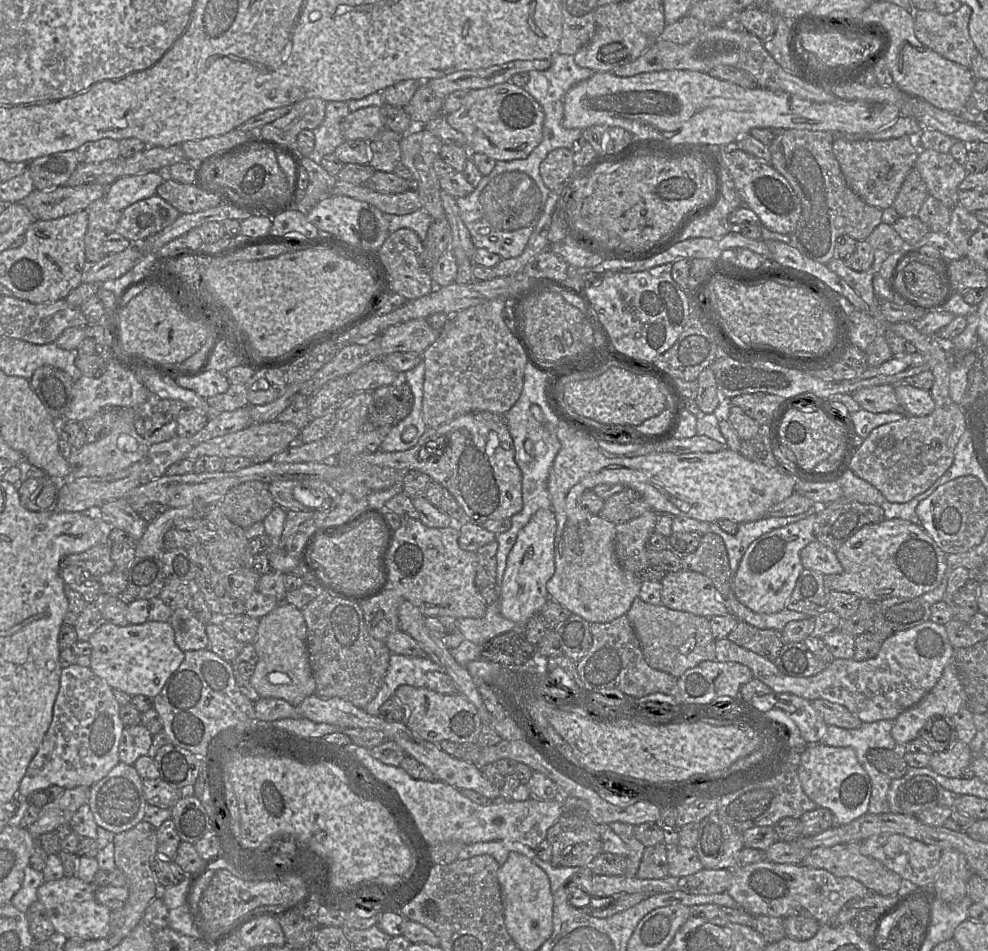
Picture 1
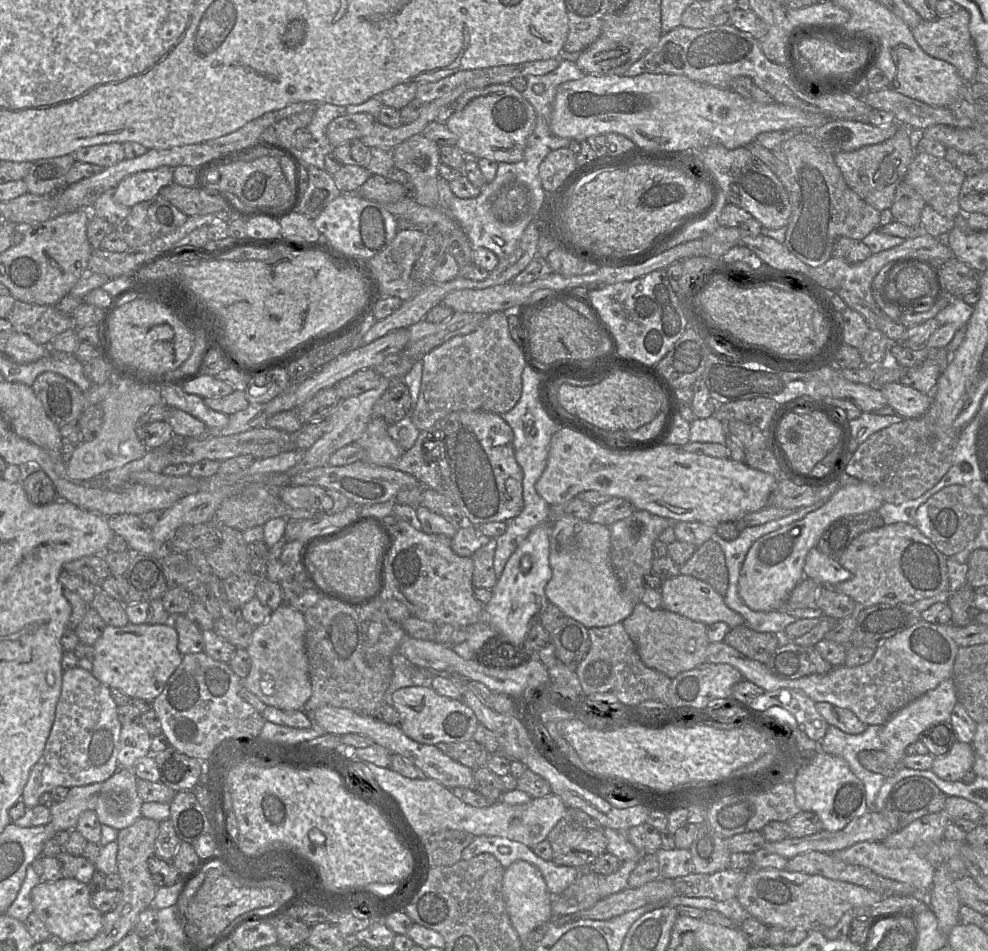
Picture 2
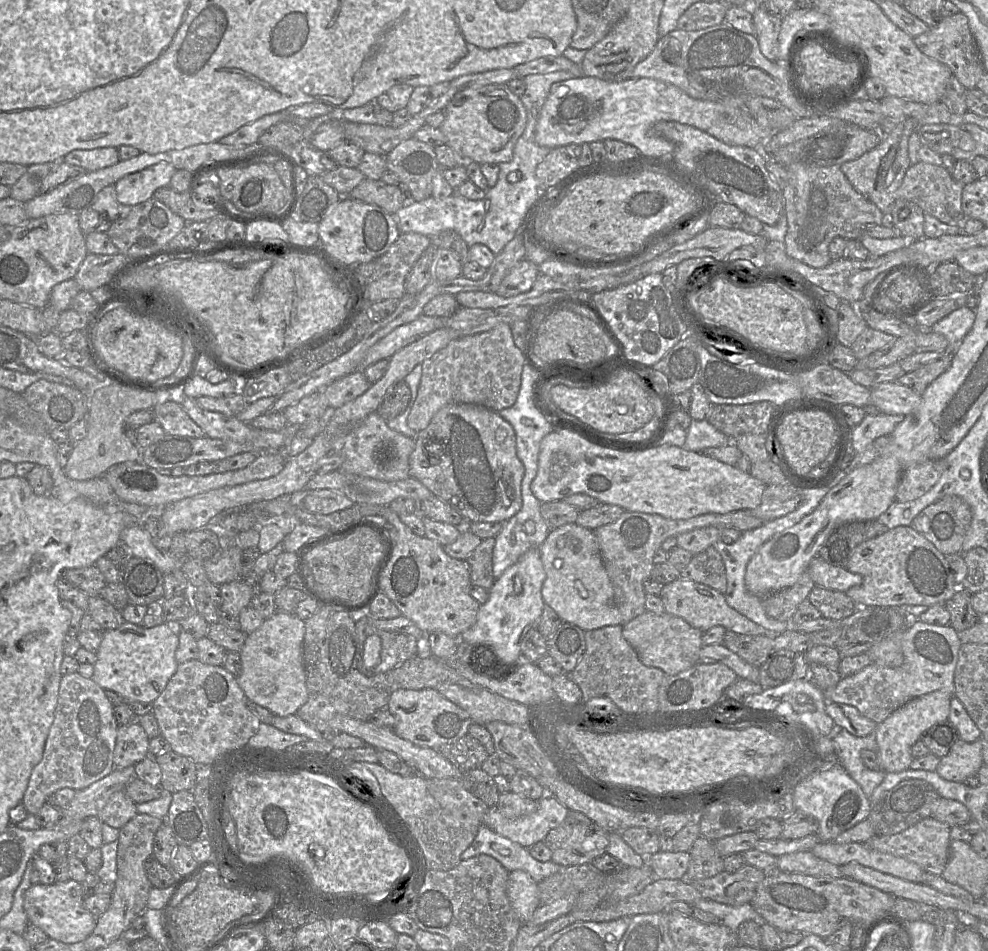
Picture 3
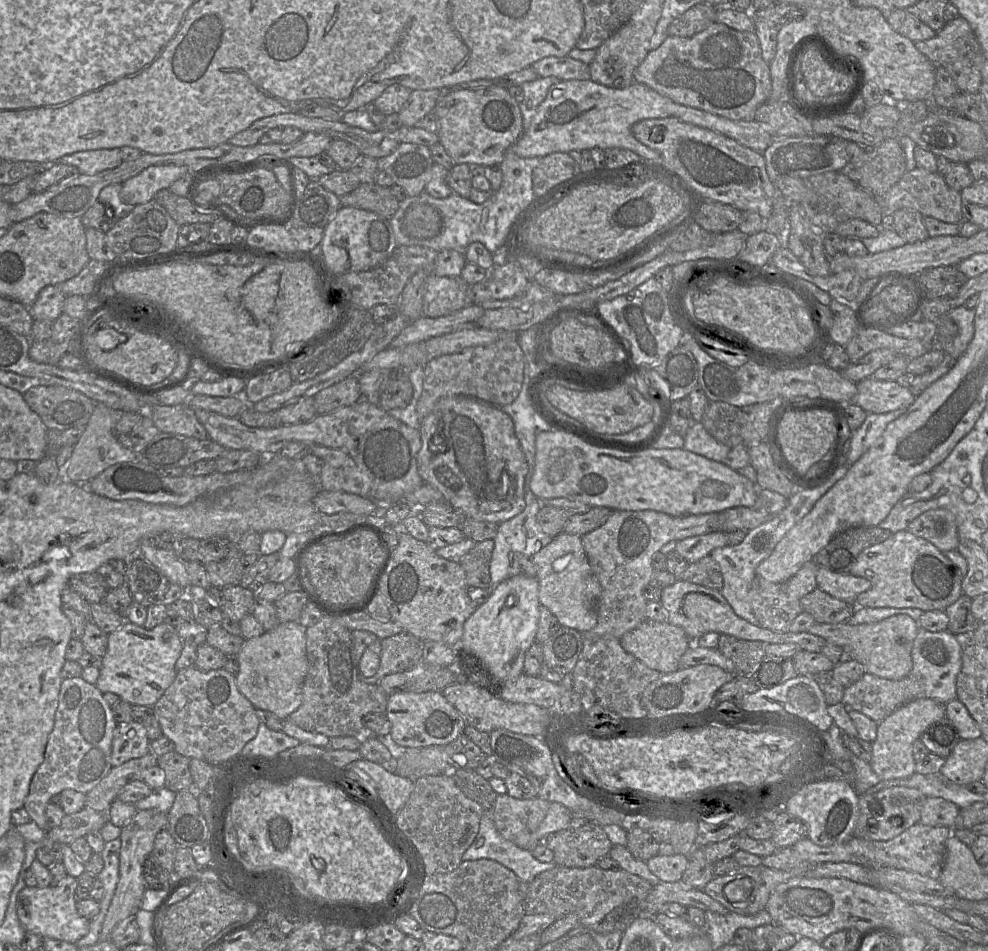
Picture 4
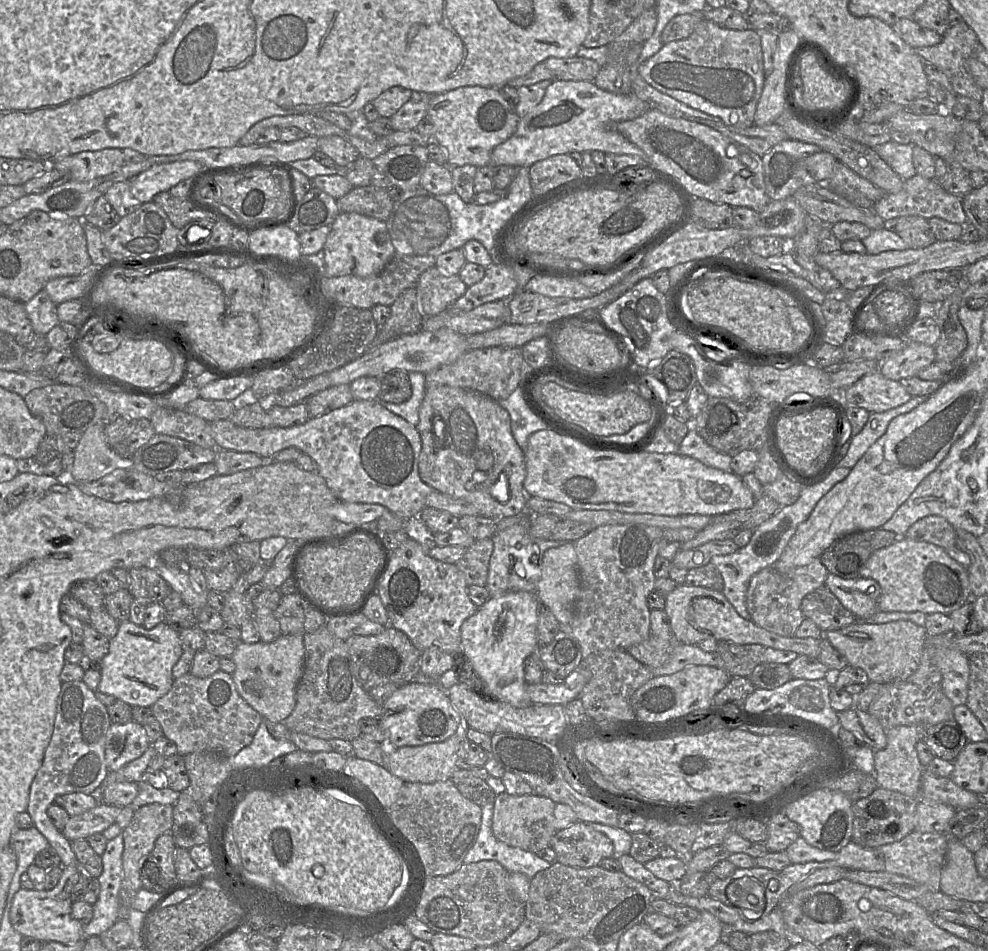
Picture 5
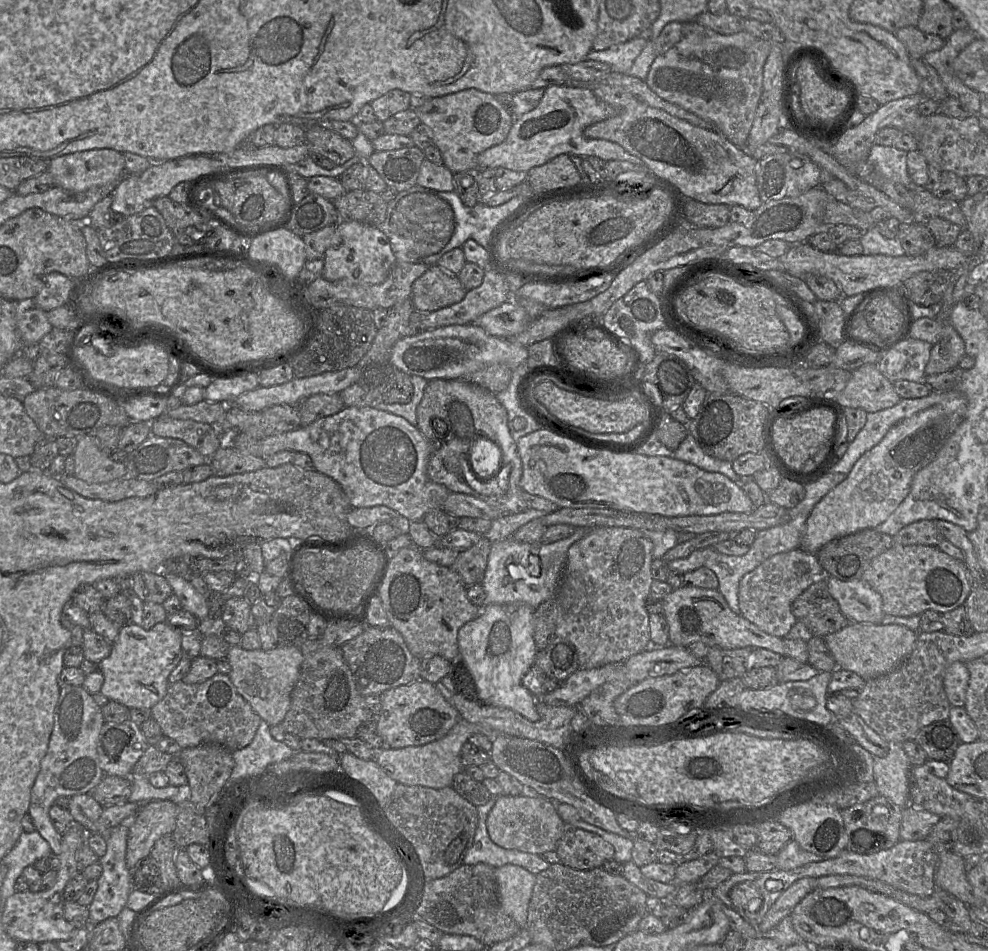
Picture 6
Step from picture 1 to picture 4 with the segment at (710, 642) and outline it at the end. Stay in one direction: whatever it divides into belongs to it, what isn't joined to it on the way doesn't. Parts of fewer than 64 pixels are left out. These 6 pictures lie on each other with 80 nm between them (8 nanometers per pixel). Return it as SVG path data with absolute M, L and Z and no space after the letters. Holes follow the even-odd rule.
M649 619L620 639L626 652L661 674L672 673L680 668L680 658L691 643L682 628Z

